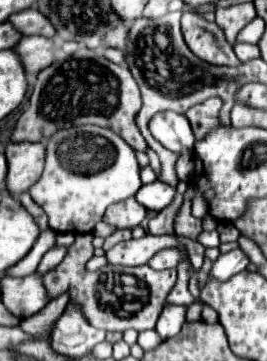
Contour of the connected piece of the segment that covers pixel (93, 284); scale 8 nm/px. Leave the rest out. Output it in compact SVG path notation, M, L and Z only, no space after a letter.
M91 234L77 235L76 242L68 248L66 258L54 270L44 274L46 290L50 292L50 296L60 296L68 292L74 302L82 304L84 316L96 328L108 332L124 332L128 328L134 328L138 332L152 330L162 308L166 306L170 290L176 284L176 268L156 272L150 266L106 266L102 268L102 272L86 272L86 262L94 255L94 236Z

